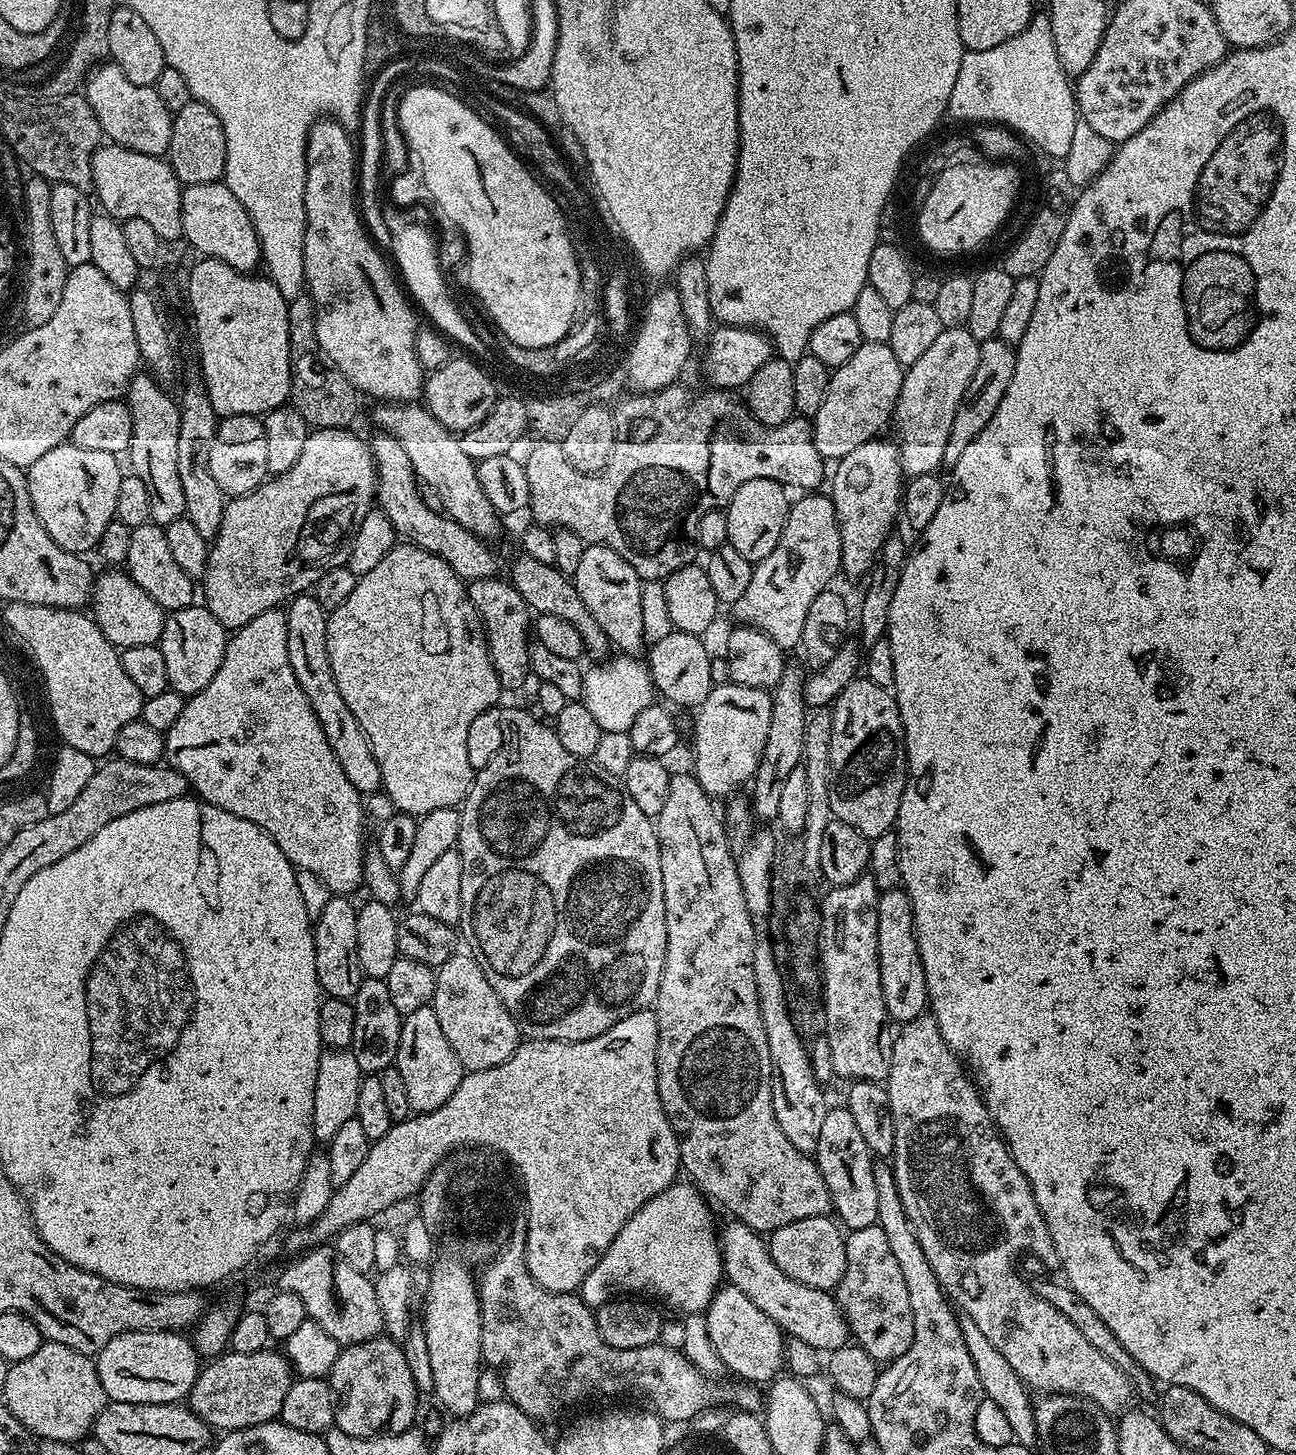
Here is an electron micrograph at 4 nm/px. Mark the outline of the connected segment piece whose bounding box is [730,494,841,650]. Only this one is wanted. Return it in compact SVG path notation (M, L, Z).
M804 494L800 501L793 503L788 509L788 517L782 530L782 538L778 538L778 546L766 554L766 558L755 561L750 578L750 586L738 598L736 604L731 605L730 612L737 616L741 625L756 628L766 634L779 648L795 649L802 638L802 625L806 623L806 613L818 594L822 594L835 578L840 567L840 527L836 521L836 511L832 505L831 495Z

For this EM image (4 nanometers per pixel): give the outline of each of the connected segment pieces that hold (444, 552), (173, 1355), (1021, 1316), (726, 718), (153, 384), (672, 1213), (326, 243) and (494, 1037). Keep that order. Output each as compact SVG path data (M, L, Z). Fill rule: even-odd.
M387 434L379 435L370 440L372 456L376 460L376 494L379 507L388 515L397 533L407 543L416 544L422 550L440 556L442 562L446 562L450 570L454 570L454 574L465 582L497 575L496 556L488 549L491 547L458 522L430 510L425 493L416 479L414 466L410 466L410 458L406 458L406 450L402 450L402 442Z
M176 1330L166 1332L127 1332L110 1338L101 1352L97 1352L94 1363L102 1390L109 1401L130 1402L131 1404L178 1404L187 1397L194 1386L202 1367L202 1357L196 1351L191 1339Z
M930 1014L912 1020L895 1033L892 1042L890 1074L886 1081L886 1087L890 1098L890 1114L894 1114L894 1146L896 1150L890 1157L890 1163L896 1174L898 1194L902 1198L902 1206L910 1218L912 1229L916 1231L918 1242L922 1246L922 1250L926 1250L926 1258L930 1258L930 1266L934 1266L934 1274L938 1274L940 1285L944 1287L945 1296L963 1315L974 1320L975 1325L1002 1353L1002 1358L1006 1358L1006 1362L1010 1362L1010 1366L1014 1366L1014 1370L1024 1379L1025 1385L1029 1389L1035 1390L1037 1388L1037 1393L1040 1394L1065 1392L1071 1396L1084 1396L1090 1402L1097 1404L1103 1412L1109 1414L1123 1413L1131 1405L1128 1403L1131 1402L1132 1396L1134 1397L1134 1389L1128 1375L1122 1370L1118 1370L1118 1366L1114 1366L1114 1362L1110 1362L1110 1358L1103 1356L1093 1344L1086 1342L1085 1336L1074 1327L1074 1322L1070 1322L1070 1318L1066 1318L1066 1314L1062 1314L1062 1310L1054 1310L1054 1306L1050 1306L1050 1302L1036 1297L1028 1288L1025 1277L1020 1277L1016 1273L1016 1259L1023 1252L1051 1253L1053 1251L1050 1230L1038 1210L1038 1202L1034 1202L1034 1194L1026 1174L1022 1174L1018 1162L1014 1162L1008 1149L1008 1143L1004 1141L1000 1129L992 1121L990 1110L984 1105L984 1100L980 1096L980 1089L976 1087L960 1057L954 1055L950 1046L946 1046L946 1042L936 1025L936 1019Z
M727 683L718 685L710 690L710 694L704 703L699 708L695 709L694 716L696 716L696 725L692 728L692 768L691 771L696 777L697 784L700 784L702 790L710 798L717 798L716 796L728 796L735 788L740 788L749 783L752 777L755 776L758 770L758 762L762 758L762 749L766 746L766 733L770 731L770 710L772 709L772 694L767 688L757 688L754 684L734 684Z
M141 370L134 374L126 393L126 403L132 419L132 433L126 459L132 463L131 475L146 482L150 490L150 521L165 525L184 515L186 494L182 494L182 477L178 475L178 426L180 405L177 397L167 396L161 381L151 372Z
M691 1183L671 1184L662 1194L650 1198L634 1215L622 1230L618 1238L602 1254L602 1258L586 1274L578 1289L578 1295L589 1308L597 1310L609 1300L617 1299L618 1294L635 1294L640 1298L657 1296L668 1308L679 1314L700 1314L707 1309L714 1298L717 1288L721 1287L724 1276L724 1260L720 1257L718 1224L712 1221L709 1201Z
M331 118L317 120L308 135L304 282L316 307L317 346L327 363L340 371L358 393L373 396L376 402L412 402L421 395L426 379L414 350L418 323L405 289L396 285L388 269L389 261L384 261L368 237L370 232L358 207L358 148L348 136L349 129Z
M471 955L451 956L436 969L436 989L430 1007L438 1014L446 1042L450 1042L454 1054L458 1054L458 1062L468 1072L490 1070L506 1062L521 1043L522 1033L516 1027L516 1019L502 1006L498 994L494 994L494 986L486 982L486 974L482 974Z

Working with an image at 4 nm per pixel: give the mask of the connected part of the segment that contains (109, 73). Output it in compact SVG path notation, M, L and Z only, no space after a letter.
M104 62L89 72L82 94L98 118L101 133L111 143L121 144L138 154L163 157L167 153L174 113L158 98L155 87L134 86L116 64Z

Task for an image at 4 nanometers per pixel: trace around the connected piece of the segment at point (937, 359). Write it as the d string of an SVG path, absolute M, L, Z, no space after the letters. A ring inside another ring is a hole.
M967 327L944 328L926 354L918 362L907 365L894 413L894 425L900 435L900 465L905 477L935 473L936 467L944 464L950 426L954 426L954 414L964 400L974 370L978 370L979 349L980 341L971 336Z

